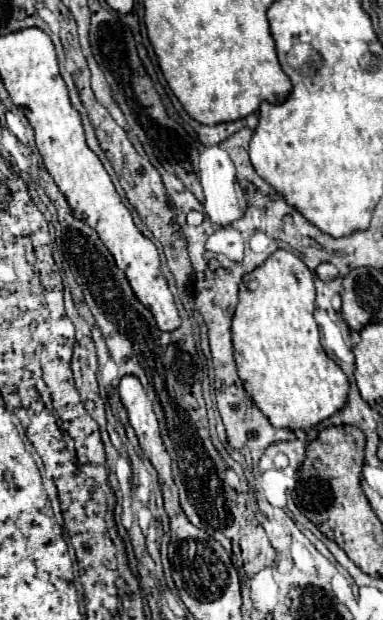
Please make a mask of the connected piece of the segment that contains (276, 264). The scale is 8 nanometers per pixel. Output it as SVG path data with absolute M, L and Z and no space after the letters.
M290 251L272 253L260 267L246 273L240 283L238 305L232 317L232 343L238 375L256 407L280 429L310 429L344 407L348 397L348 377L320 345L318 323L312 315L316 307L314 295L310 269Z

